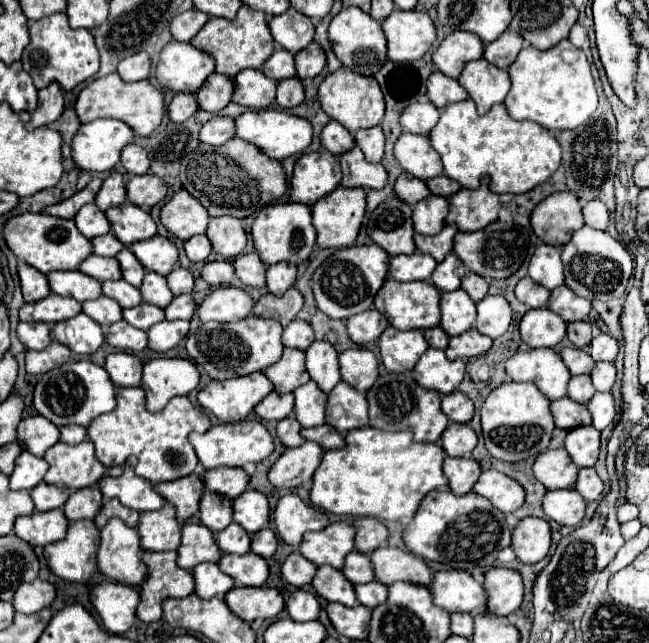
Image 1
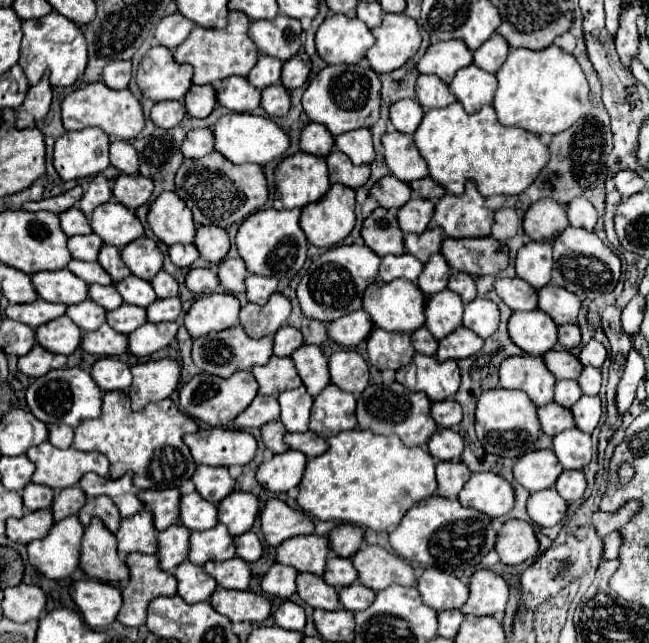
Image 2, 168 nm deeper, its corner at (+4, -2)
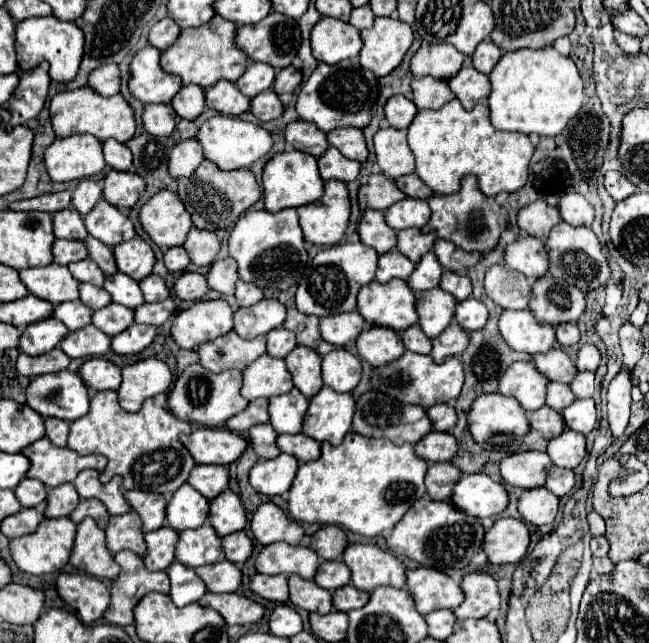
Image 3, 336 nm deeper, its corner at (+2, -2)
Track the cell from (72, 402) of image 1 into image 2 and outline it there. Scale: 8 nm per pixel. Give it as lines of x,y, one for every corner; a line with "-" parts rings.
79,367
57,369
35,379
27,389
27,407
43,423
65,423
77,427
85,419
101,415
101,389
97,389
91,375

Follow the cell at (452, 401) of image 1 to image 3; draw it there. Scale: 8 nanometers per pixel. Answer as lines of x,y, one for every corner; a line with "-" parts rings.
443,403
443,405
433,405
431,409
427,409
427,415
433,423
435,431
453,431
455,423
457,423
457,413
451,405

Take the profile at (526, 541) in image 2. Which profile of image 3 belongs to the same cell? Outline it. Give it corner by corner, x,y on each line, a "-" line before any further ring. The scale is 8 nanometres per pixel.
497,519
485,533
483,551
495,565
519,563
529,547
529,529
519,519

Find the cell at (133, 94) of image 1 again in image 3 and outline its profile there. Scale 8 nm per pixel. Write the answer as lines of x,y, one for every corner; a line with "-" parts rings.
91,87
57,93
51,99
51,123
53,123
57,137
67,137
67,135
75,135
75,133
91,133
101,141
113,137
119,143
127,143
135,135
135,129
137,129
135,113
133,113
131,105
123,99
121,93
117,93
113,97
103,97

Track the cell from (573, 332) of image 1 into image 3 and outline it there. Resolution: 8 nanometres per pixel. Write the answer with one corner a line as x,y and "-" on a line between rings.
575,323
557,325
557,341
563,347
569,347
569,345
579,343
579,327

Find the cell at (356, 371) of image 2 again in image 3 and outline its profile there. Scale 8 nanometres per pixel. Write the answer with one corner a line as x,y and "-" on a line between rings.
333,349
323,357
323,381
337,393
351,393
363,375
361,361
345,349

